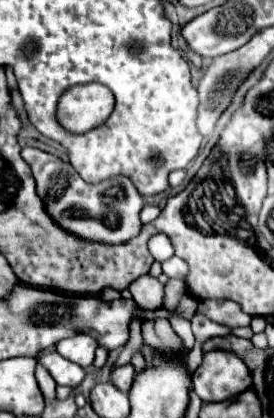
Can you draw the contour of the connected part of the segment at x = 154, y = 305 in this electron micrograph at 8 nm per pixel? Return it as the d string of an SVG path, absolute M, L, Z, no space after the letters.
M146 273L146 275L138 277L136 281L132 281L128 291L132 293L138 307L144 307L148 311L162 307L164 285L158 279L154 279L150 273Z

